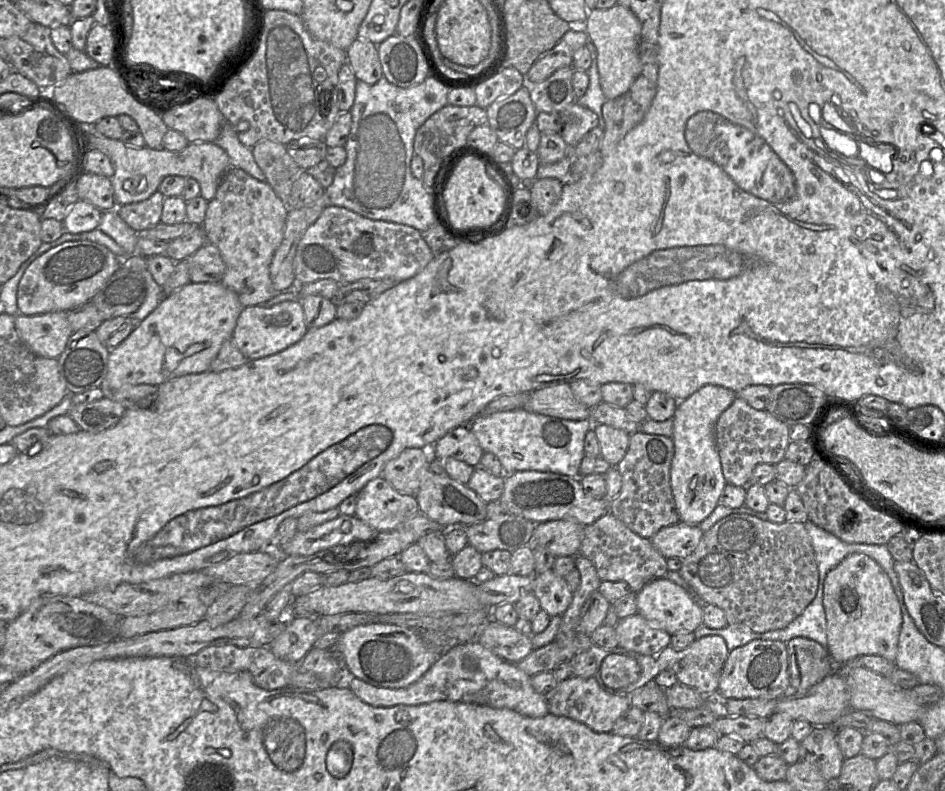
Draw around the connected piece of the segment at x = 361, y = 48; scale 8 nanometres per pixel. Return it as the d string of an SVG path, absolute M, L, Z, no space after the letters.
M356 37L346 50L346 62L356 79L367 84L375 84L383 76L377 46L366 39Z

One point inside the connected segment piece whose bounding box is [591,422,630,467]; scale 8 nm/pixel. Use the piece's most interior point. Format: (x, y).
(613, 442)

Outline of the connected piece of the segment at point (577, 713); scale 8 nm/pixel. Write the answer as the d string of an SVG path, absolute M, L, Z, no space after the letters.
M571 676L558 682L553 695L547 699L547 703L549 713L581 722L595 732L610 732L615 721L631 707L629 695L614 695L605 692L593 676L588 678Z

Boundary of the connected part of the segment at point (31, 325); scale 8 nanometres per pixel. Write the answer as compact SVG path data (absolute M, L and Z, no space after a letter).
M65 311L14 316L15 328L28 348L46 358L58 358L63 352L73 330Z

